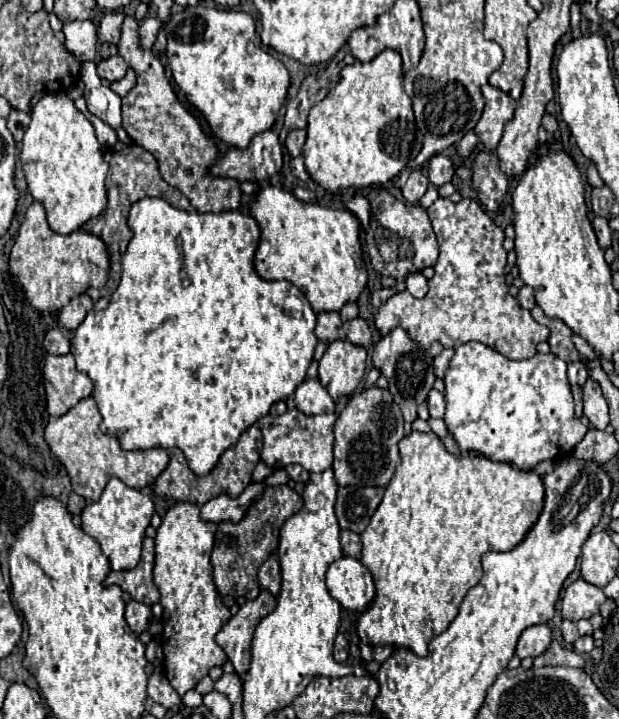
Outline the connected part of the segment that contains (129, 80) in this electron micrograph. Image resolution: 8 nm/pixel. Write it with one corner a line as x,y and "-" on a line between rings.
129,69
127,71
127,75
123,77
123,79
119,79
119,81
113,81
111,83
111,89
119,95
119,97
125,97
131,89
133,89
133,85
137,83
137,75
135,75
135,71
133,69

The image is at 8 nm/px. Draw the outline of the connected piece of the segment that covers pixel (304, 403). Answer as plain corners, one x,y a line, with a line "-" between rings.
319,379
303,381
295,391
295,405
299,411
307,415
319,415
319,413
333,413
335,405
331,395
325,391
325,387
319,383

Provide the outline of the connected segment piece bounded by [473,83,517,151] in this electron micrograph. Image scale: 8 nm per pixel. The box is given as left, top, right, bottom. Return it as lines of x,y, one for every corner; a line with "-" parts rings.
489,83
481,87
481,93
485,99
485,111
473,131
479,137
479,145
483,149
495,151
501,141
505,123
513,119
517,103
507,93

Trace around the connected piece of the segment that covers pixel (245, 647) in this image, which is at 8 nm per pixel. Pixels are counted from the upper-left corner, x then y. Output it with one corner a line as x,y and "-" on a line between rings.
261,591
257,599
247,601
237,615
233,615
229,619
227,625
223,625
223,629
217,633
217,643
223,647
223,651
227,653
229,661
235,667
235,673
239,677
243,677
249,669
251,663
251,639
253,639
253,631
257,627
257,623
269,615
277,605
275,595
271,595
269,591

